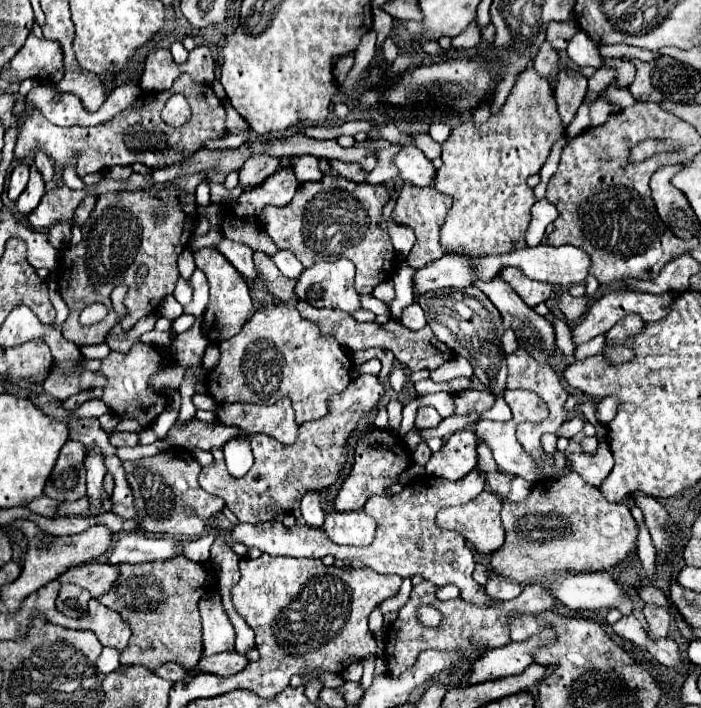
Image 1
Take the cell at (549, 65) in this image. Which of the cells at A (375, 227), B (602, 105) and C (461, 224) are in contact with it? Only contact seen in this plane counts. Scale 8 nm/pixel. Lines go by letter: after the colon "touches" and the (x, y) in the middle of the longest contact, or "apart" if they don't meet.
A: apart
B: apart
C: touches (537, 73)

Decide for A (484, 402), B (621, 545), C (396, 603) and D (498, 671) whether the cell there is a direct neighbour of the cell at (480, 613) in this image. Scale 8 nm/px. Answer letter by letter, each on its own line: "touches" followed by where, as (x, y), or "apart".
A: apart
B: touches (533, 583)
C: touches (407, 600)
D: touches (497, 647)

